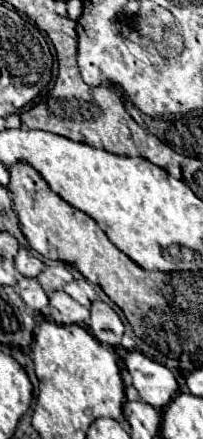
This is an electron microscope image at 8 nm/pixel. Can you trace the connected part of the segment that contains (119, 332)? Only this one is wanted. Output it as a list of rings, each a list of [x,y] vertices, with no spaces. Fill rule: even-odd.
[[[97,300],[97,302],[91,304],[89,330],[99,342],[109,344],[109,346],[117,346],[121,342],[125,326],[123,326],[123,322],[119,320],[119,316],[115,314],[115,310],[109,304]]]

